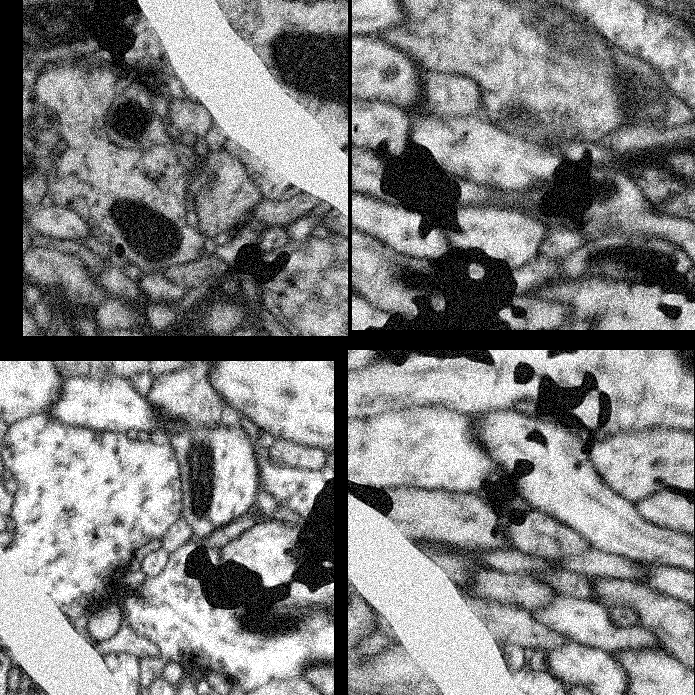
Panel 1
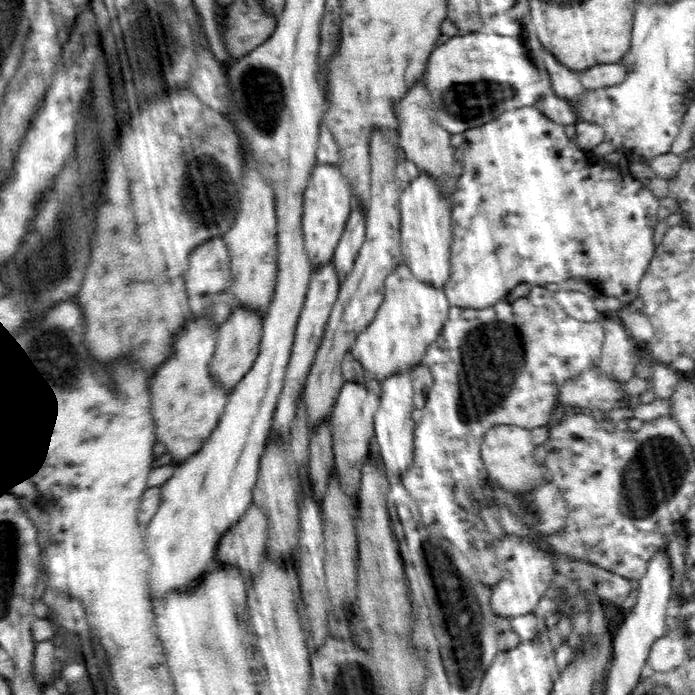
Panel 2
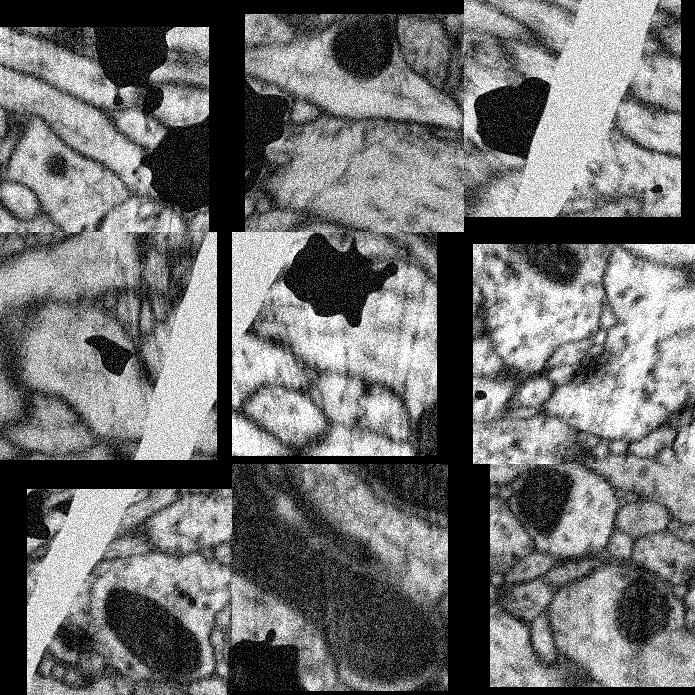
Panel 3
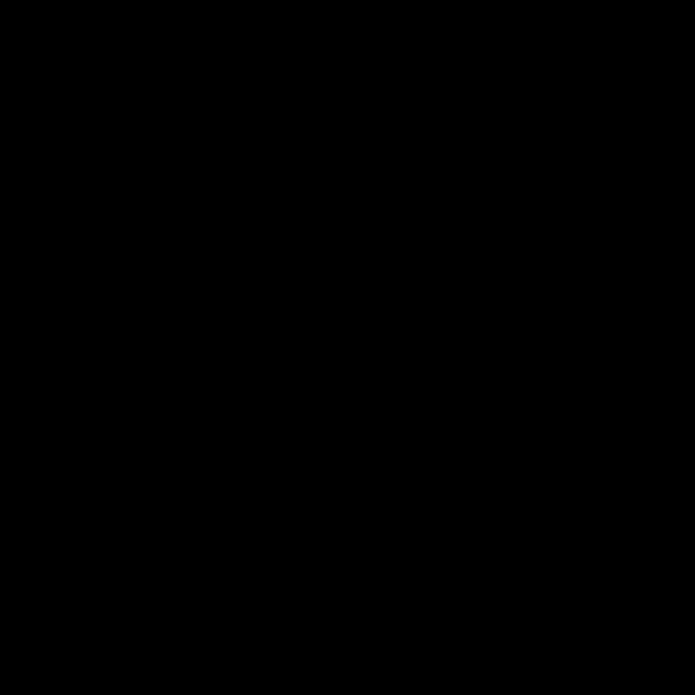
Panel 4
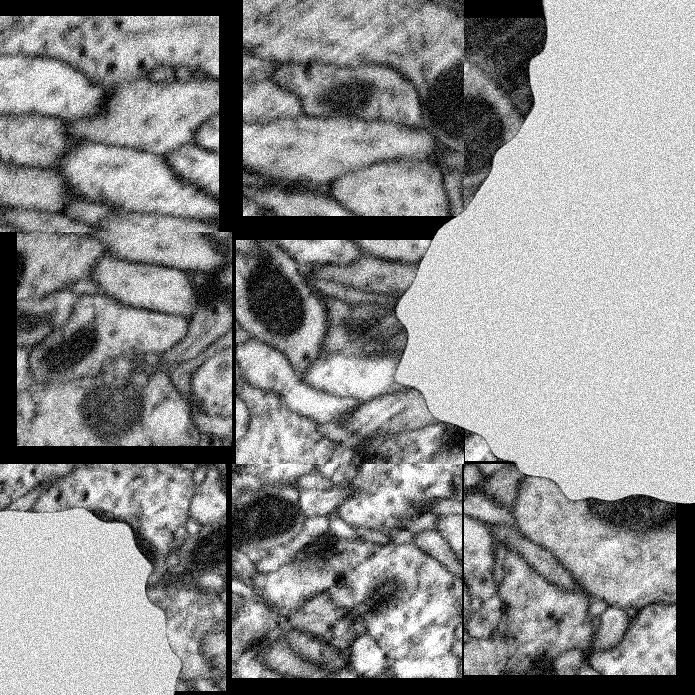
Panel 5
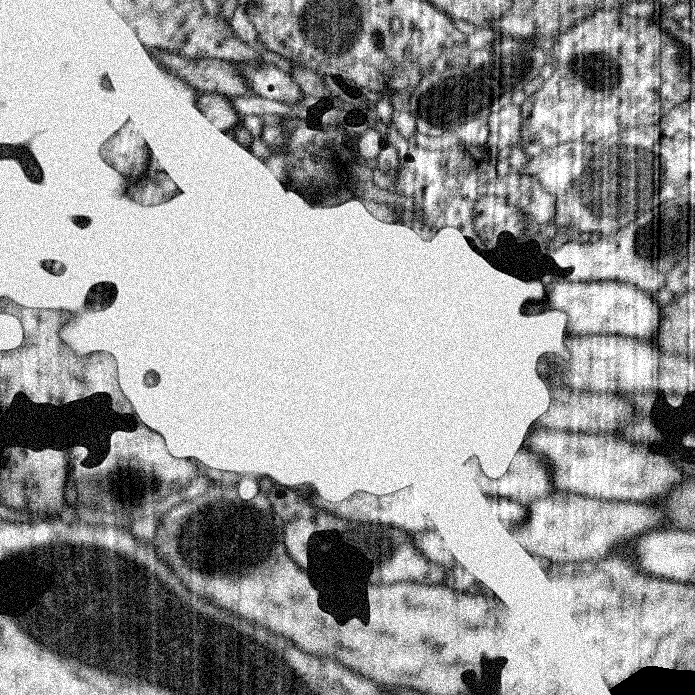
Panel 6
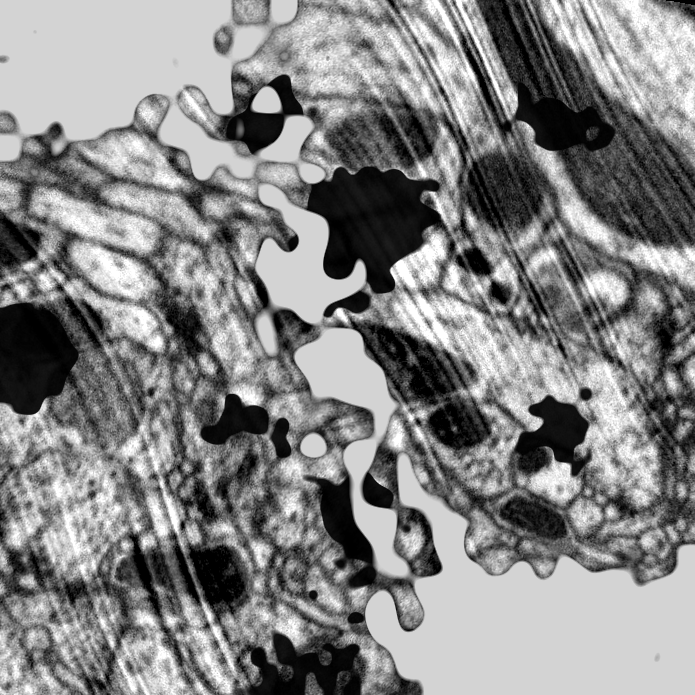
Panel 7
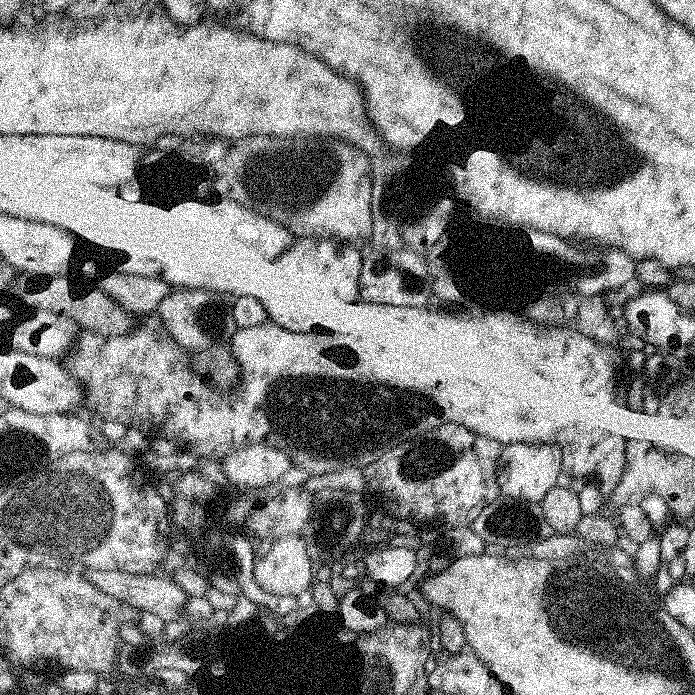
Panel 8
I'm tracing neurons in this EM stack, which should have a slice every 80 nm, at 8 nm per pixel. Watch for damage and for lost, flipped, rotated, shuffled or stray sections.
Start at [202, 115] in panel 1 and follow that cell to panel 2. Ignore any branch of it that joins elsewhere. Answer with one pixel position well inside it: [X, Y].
[508, 449]

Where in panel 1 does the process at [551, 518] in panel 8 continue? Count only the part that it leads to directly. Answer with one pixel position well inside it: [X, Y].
[284, 453]

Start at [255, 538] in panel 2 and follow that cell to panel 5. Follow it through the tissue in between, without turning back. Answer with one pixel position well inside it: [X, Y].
[30, 141]

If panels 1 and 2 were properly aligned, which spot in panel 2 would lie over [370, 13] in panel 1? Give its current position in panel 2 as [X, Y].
[128, 367]

